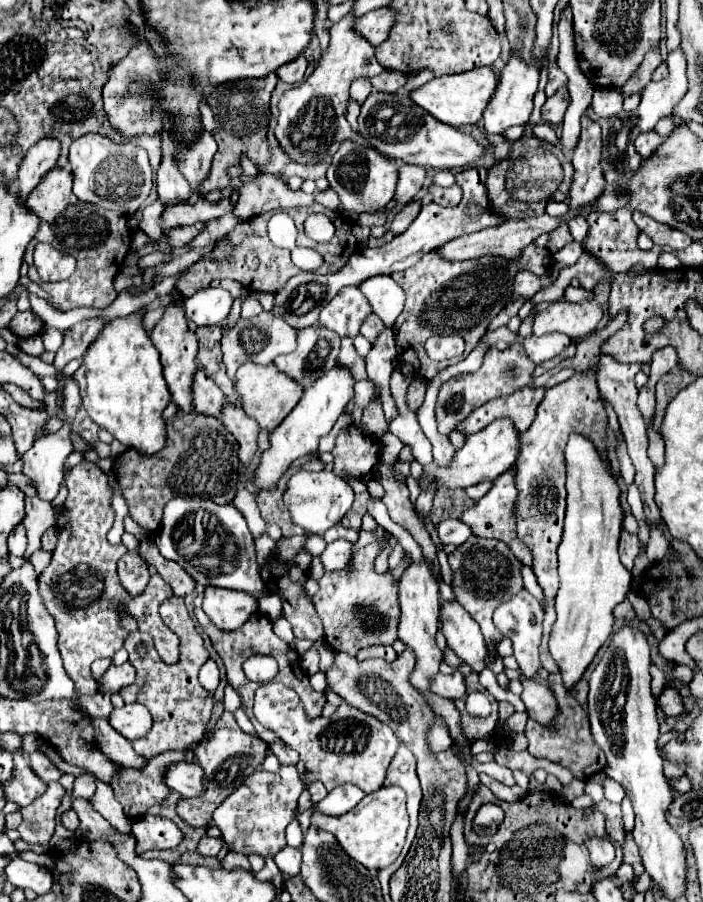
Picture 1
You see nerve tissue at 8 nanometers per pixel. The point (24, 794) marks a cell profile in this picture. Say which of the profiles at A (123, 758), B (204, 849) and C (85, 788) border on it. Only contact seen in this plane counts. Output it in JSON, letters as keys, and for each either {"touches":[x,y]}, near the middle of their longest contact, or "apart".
{"A":"apart","B":"apart","C":"apart"}

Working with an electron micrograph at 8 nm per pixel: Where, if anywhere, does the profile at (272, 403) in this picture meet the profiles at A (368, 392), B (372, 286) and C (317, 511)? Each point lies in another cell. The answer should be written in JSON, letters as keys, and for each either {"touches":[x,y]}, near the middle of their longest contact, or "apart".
{"A":"apart","B":"apart","C":"apart"}

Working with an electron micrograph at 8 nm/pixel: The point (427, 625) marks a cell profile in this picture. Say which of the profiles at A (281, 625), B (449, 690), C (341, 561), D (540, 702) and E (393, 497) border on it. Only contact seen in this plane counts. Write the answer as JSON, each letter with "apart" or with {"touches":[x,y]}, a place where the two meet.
{"A":"apart","B":{"touches":[430,678]},"C":"apart","D":"apart","E":{"touches":[434,574]}}

